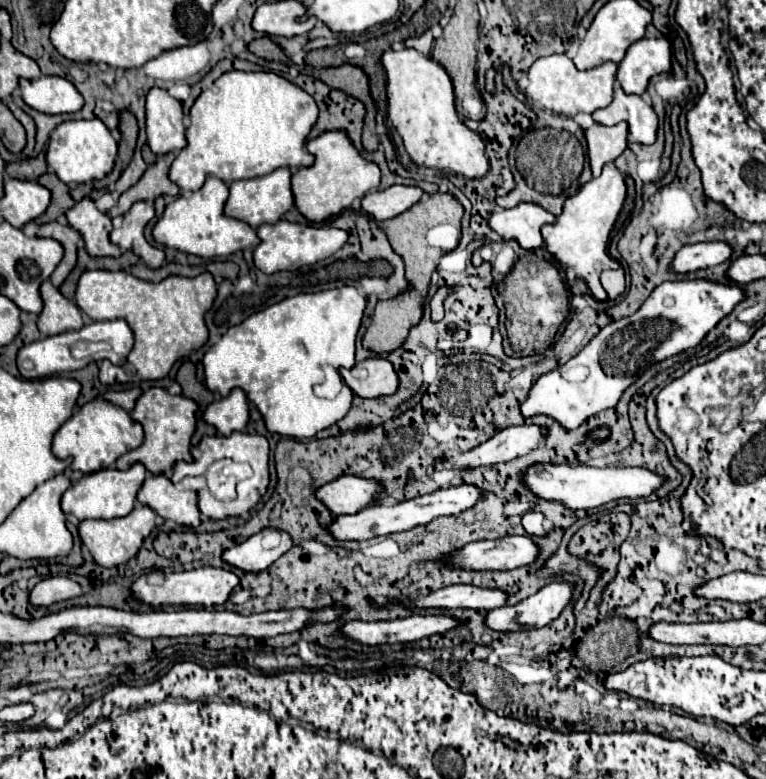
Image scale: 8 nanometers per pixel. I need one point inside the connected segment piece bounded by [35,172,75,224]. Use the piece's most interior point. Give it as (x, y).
(60, 200)

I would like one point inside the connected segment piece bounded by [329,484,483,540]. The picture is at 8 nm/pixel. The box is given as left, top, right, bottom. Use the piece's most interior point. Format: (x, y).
(379, 520)

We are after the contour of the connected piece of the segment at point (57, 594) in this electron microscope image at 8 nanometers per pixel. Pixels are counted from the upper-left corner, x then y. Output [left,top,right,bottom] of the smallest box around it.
[31,576,83,606]

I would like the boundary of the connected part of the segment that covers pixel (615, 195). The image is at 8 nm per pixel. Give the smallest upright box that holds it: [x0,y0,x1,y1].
[543,164,627,300]

